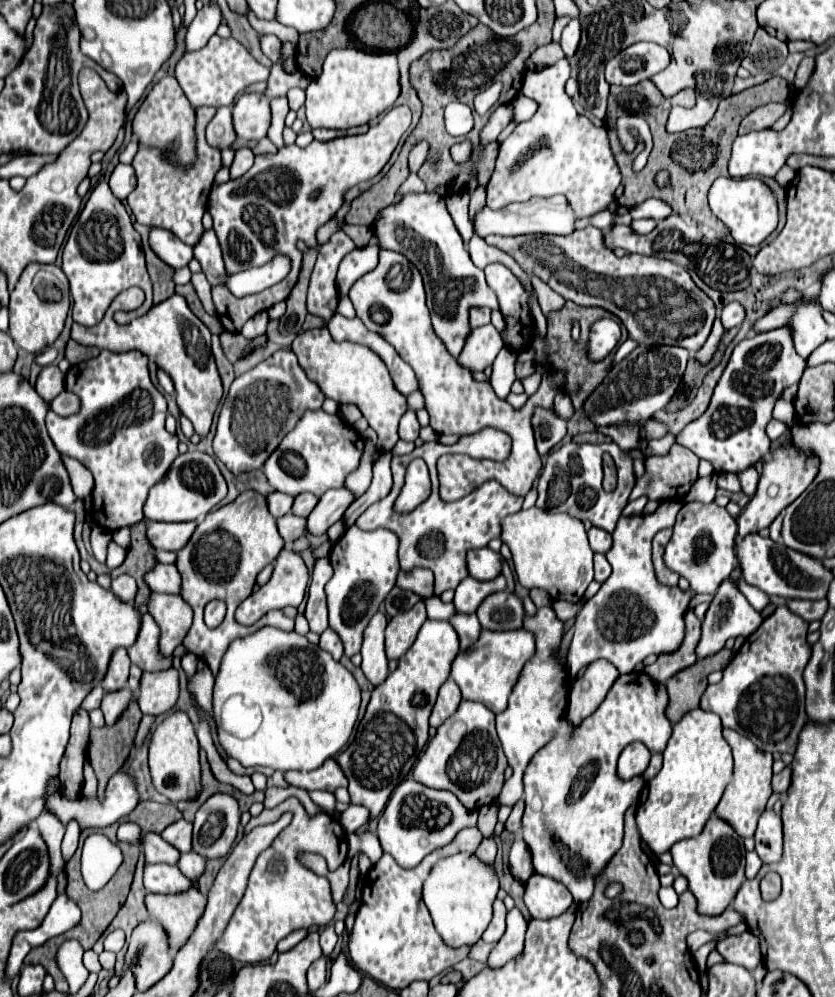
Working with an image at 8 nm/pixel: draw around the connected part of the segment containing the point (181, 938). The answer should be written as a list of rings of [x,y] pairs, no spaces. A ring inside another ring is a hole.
[[[191,888],[191,892],[175,894],[175,896],[163,896],[163,894],[147,894],[145,904],[149,914],[167,928],[171,948],[179,950],[191,936],[191,932],[197,928],[197,922],[201,920],[207,898]]]

